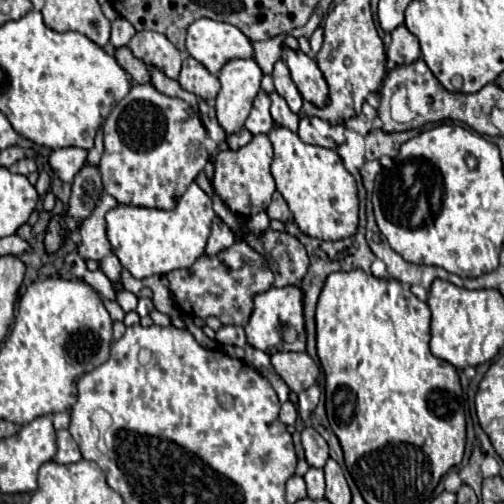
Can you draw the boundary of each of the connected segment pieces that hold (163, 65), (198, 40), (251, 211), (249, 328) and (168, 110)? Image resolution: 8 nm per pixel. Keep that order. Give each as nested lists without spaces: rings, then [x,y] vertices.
[[[146,30],[136,32],[136,36],[130,40],[128,48],[146,66],[154,66],[154,68],[162,70],[172,80],[178,78],[182,56],[176,50],[176,46],[164,34],[146,32]]]
[[[200,18],[190,24],[186,48],[212,74],[218,74],[228,60],[254,56],[252,42],[236,26],[210,18]]]
[[[256,134],[244,148],[224,150],[216,156],[216,174],[212,186],[232,212],[240,216],[254,216],[268,208],[272,194],[276,190],[270,164],[272,164],[272,144],[266,134]]]
[[[298,286],[270,288],[256,296],[254,312],[246,324],[246,340],[254,348],[274,354],[274,352],[304,352],[306,350],[306,326],[304,326],[304,302]]]
[[[134,84],[124,100],[120,100],[104,122],[104,154],[100,160],[100,174],[104,190],[120,204],[146,208],[174,208],[176,198],[184,194],[190,182],[204,170],[208,152],[204,148],[206,130],[198,114],[180,98],[160,94],[152,84]]]

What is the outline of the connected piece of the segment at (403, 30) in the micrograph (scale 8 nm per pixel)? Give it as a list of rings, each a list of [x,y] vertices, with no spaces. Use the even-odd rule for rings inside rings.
[[[400,24],[390,36],[392,36],[392,40],[390,40],[390,46],[386,52],[390,62],[410,64],[420,58],[420,44],[418,44],[416,36],[404,24]]]

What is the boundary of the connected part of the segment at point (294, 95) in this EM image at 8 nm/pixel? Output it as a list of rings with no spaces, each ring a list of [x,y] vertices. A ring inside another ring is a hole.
[[[278,60],[278,62],[276,62],[274,72],[272,72],[272,80],[274,80],[276,92],[288,102],[290,110],[298,114],[304,100],[302,100],[302,96],[300,96],[300,92],[298,92],[298,88],[296,88],[296,84],[292,82],[290,70],[288,70],[288,66],[286,66],[284,60]]]

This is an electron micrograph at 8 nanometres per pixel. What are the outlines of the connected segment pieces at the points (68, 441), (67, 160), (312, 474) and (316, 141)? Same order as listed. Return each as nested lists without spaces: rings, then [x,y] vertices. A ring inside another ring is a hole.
[[[58,430],[56,432],[56,456],[54,460],[58,464],[74,464],[78,460],[82,460],[80,456],[80,450],[78,450],[78,444],[74,442],[74,438],[70,436],[68,430]]]
[[[58,148],[50,154],[50,166],[62,182],[72,182],[78,170],[86,162],[86,150],[82,148]]]
[[[310,468],[304,476],[306,480],[306,488],[308,488],[308,496],[312,500],[322,500],[324,498],[324,470],[320,468]]]
[[[316,116],[312,118],[300,118],[300,130],[298,136],[306,144],[338,150],[344,142],[344,124],[328,124],[326,120],[320,120]]]

